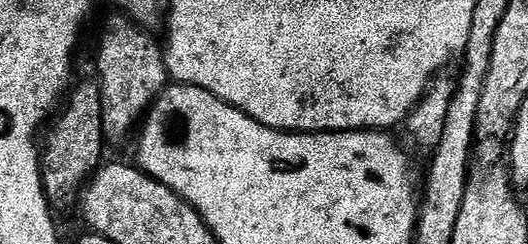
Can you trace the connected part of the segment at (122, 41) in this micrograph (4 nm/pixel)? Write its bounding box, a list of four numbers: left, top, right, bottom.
[97,16,170,143]

